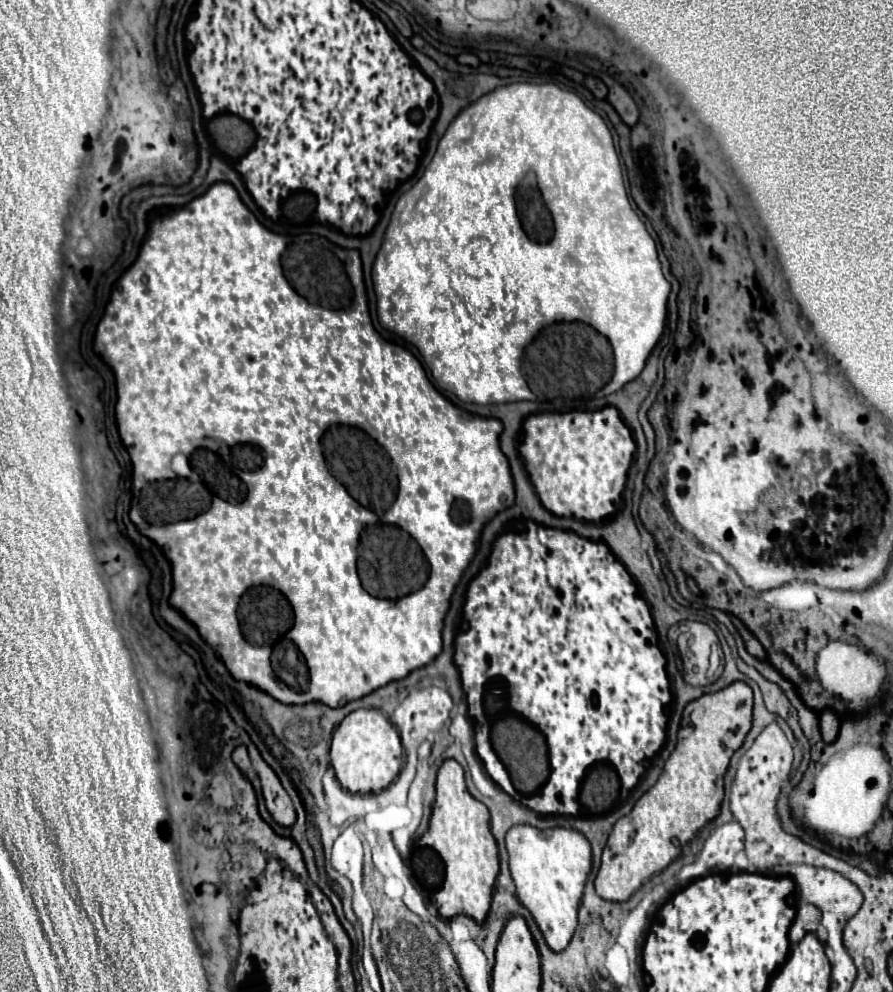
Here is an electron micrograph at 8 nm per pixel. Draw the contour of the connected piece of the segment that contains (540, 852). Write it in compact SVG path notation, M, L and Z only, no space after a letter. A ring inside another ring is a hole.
M514 825L506 833L506 849L518 901L536 919L548 947L552 951L566 949L578 923L578 905L592 869L588 839L580 831L564 827L538 829L532 825Z

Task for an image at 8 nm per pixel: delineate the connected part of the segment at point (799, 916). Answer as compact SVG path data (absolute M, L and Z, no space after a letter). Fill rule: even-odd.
M802 903L796 911L796 917L790 925L790 931L788 931L788 939L790 939L790 945L796 945L802 935L806 933L816 933L820 925L820 911L818 907L810 905L810 903Z

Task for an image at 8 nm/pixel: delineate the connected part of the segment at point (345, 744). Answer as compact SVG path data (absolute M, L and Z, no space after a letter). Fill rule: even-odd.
M356 709L348 713L338 727L334 729L330 743L330 765L336 771L336 779L350 793L376 793L392 783L402 767L402 743L398 739L398 731L390 725L390 721L378 709Z

